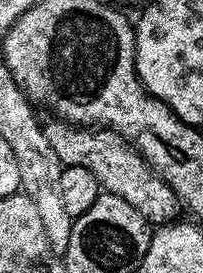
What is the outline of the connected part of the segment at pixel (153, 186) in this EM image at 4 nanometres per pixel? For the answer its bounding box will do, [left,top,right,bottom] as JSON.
[44,121,180,225]

